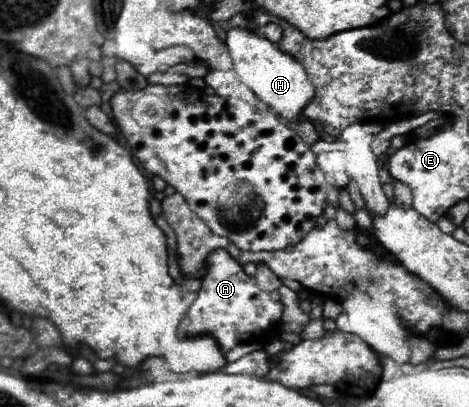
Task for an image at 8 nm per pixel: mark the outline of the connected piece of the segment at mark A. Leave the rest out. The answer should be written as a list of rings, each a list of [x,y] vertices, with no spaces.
[[[214,250],[208,256],[206,266],[208,272],[202,276],[202,288],[198,292],[198,298],[180,322],[180,334],[190,338],[208,334],[218,342],[222,352],[228,352],[240,342],[248,342],[270,332],[270,328],[280,322],[282,302],[276,302],[270,298],[268,292],[262,292],[256,286],[254,278],[246,276],[242,266],[226,250]]]

